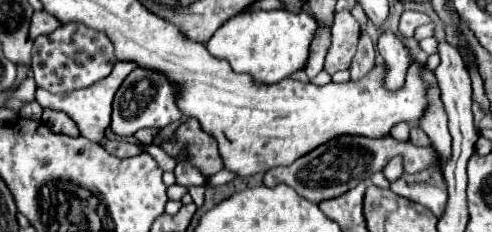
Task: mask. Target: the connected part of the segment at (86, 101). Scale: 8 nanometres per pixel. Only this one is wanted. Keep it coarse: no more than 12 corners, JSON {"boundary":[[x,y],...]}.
{"boundary":[[117,60],[97,84],[69,94],[37,88],[43,108],[63,110],[81,134],[103,138],[111,122],[111,102],[137,68]]}

